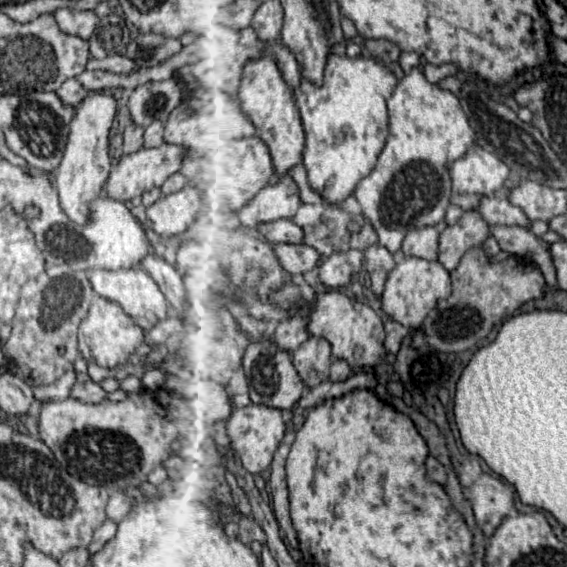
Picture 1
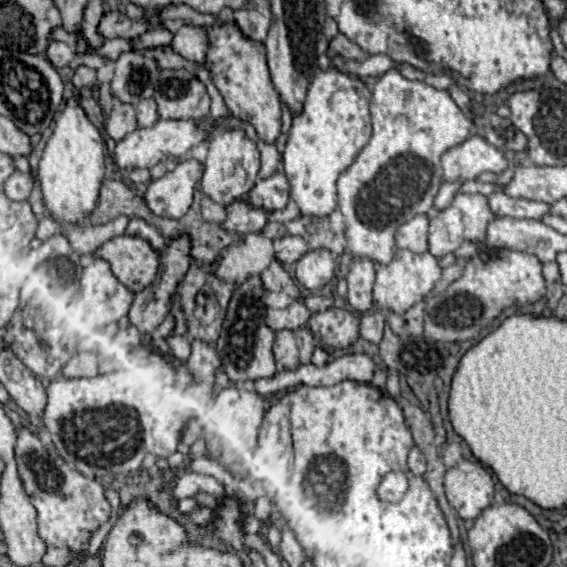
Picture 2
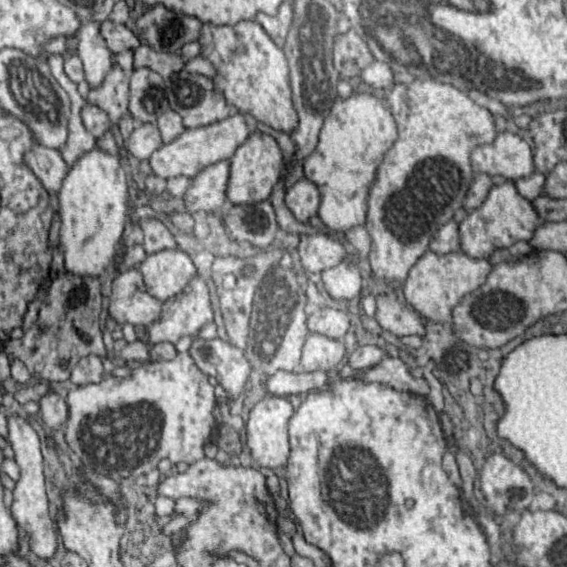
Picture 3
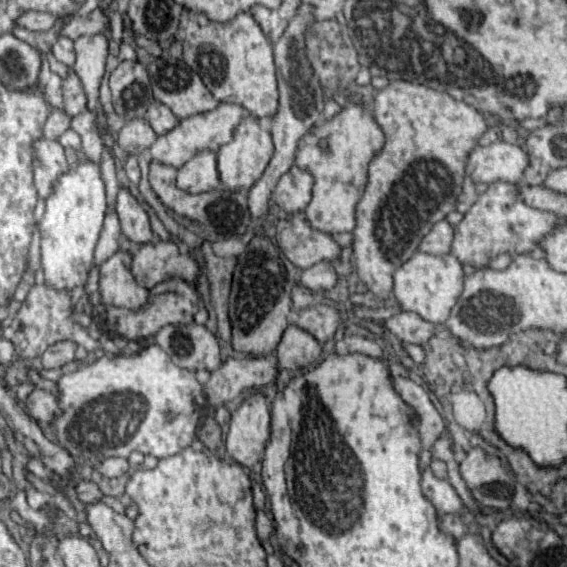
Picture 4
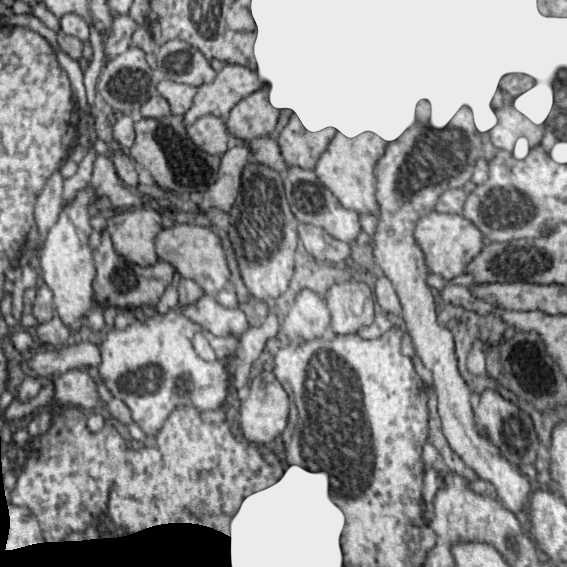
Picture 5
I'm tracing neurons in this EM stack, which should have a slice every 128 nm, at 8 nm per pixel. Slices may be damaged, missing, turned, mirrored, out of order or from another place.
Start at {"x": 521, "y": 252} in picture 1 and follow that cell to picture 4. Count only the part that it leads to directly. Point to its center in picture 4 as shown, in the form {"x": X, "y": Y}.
{"x": 566, "y": 247}

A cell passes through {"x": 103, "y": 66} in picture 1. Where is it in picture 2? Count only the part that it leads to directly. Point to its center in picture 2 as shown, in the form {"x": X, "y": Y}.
{"x": 62, "y": 34}

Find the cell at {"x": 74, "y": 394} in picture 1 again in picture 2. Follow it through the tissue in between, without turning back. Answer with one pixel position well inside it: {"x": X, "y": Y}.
{"x": 81, "y": 366}

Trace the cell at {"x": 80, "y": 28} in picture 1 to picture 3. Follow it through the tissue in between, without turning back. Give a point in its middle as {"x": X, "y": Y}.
{"x": 94, "y": 53}

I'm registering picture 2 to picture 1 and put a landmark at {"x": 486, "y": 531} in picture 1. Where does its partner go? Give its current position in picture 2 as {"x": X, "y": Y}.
{"x": 461, "y": 518}

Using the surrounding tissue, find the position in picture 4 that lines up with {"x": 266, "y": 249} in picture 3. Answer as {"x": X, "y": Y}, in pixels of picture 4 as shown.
{"x": 249, "y": 244}

